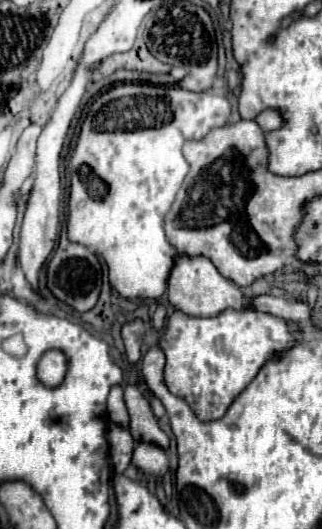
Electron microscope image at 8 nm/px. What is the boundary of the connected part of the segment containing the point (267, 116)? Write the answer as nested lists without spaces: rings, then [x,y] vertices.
[[[264,109],[254,121],[258,121],[258,125],[264,131],[274,131],[274,129],[278,129],[282,125],[282,119],[280,119],[280,115],[274,109]]]

